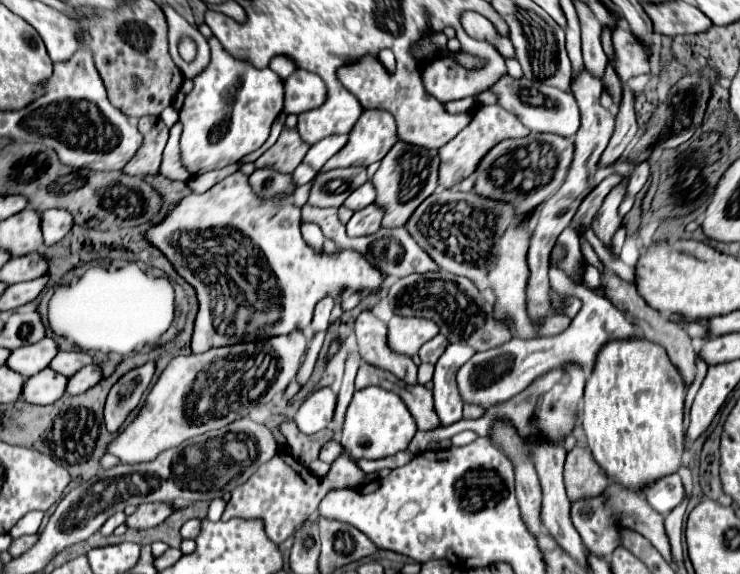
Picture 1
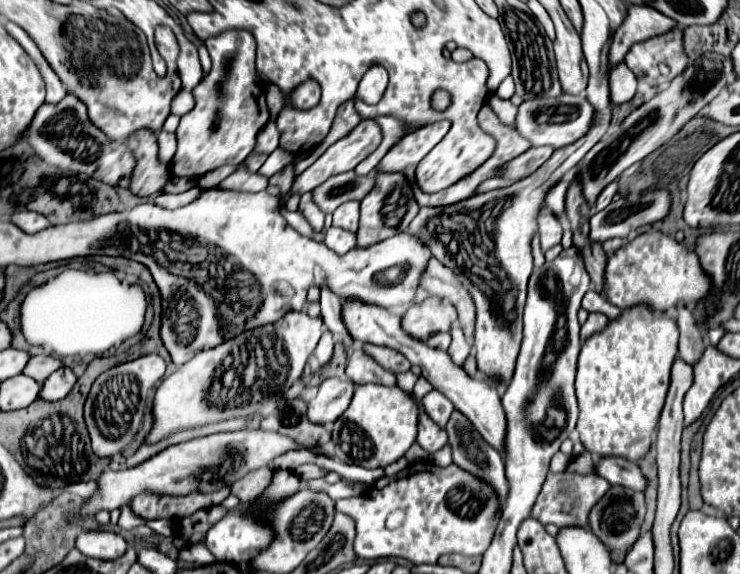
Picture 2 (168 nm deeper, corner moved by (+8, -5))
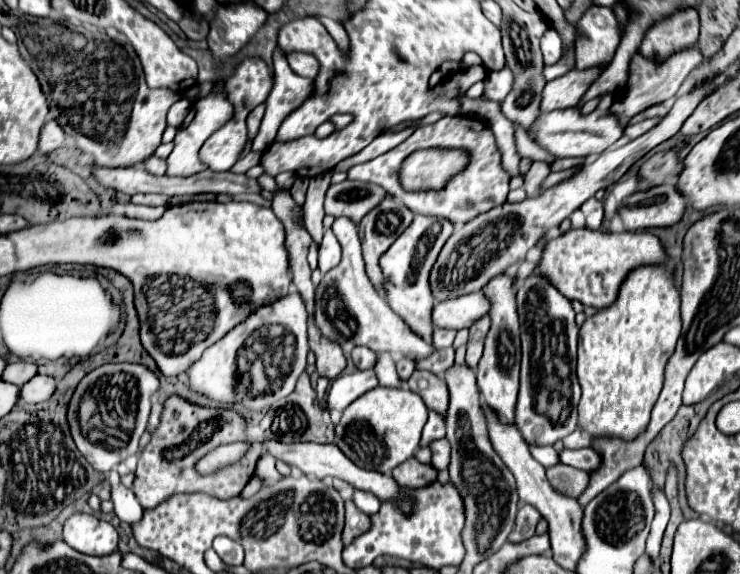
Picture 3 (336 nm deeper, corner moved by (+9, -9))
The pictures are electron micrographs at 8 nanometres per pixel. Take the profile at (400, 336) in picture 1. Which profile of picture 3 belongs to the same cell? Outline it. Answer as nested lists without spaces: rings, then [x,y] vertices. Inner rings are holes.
[[[470,293],[456,299],[448,299],[434,305],[434,325],[448,329],[464,329],[476,323],[476,319],[490,313],[490,299],[486,293]]]

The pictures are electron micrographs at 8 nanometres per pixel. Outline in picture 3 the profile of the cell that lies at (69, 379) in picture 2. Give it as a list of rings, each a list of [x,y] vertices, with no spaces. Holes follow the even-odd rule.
[[[34,375],[34,379],[30,379],[30,383],[24,383],[20,387],[20,399],[24,403],[40,403],[40,401],[46,401],[54,393],[54,387],[56,387],[56,381],[52,377]]]

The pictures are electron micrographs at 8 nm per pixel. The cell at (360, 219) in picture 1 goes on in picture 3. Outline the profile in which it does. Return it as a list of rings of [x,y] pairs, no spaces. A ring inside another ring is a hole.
[[[326,229],[324,239],[320,243],[320,251],[318,251],[318,269],[326,273],[332,267],[336,267],[338,263],[340,263],[340,243],[336,235],[332,233],[332,229]]]

